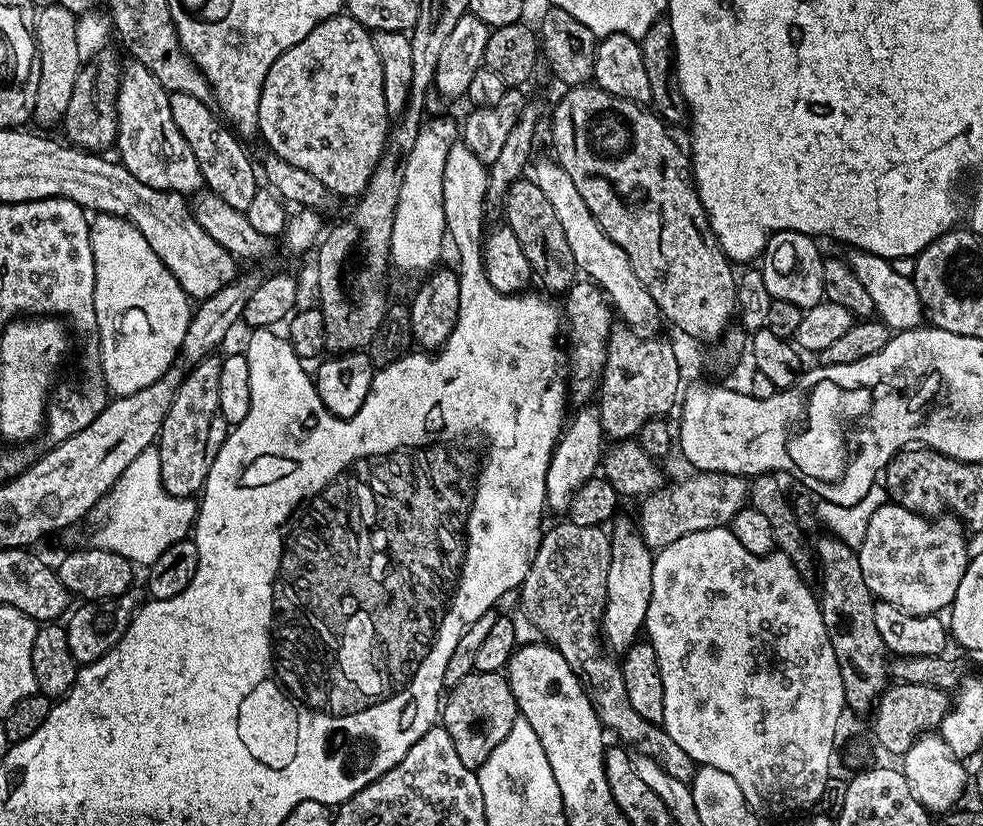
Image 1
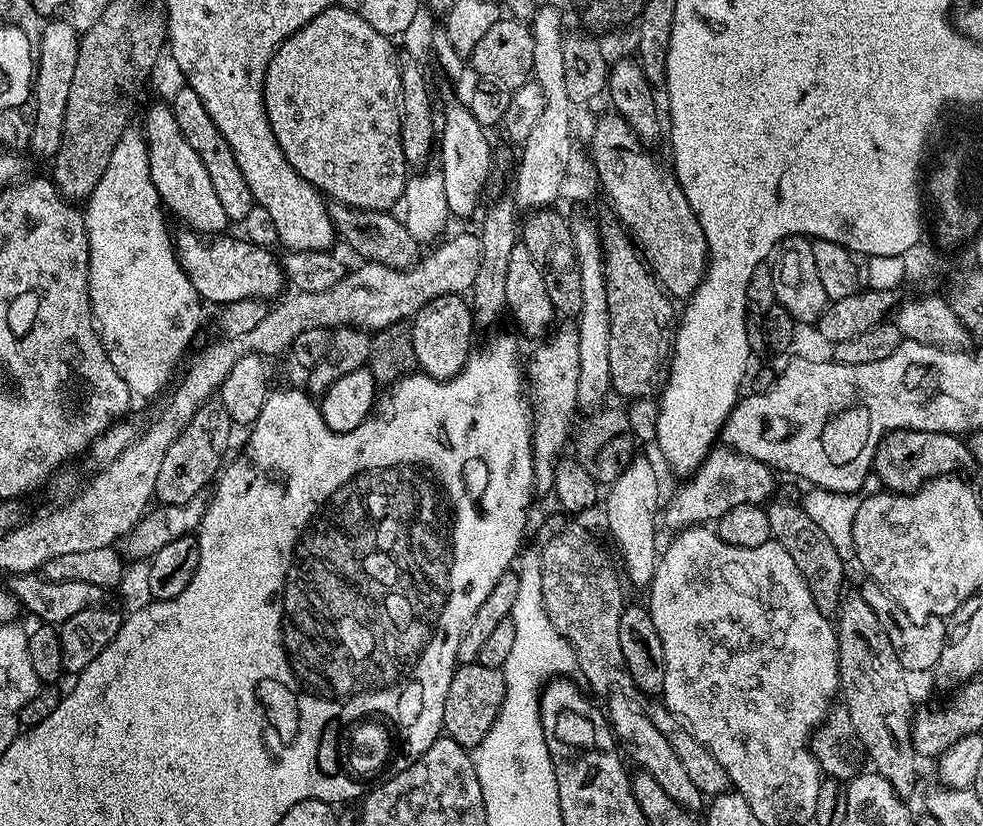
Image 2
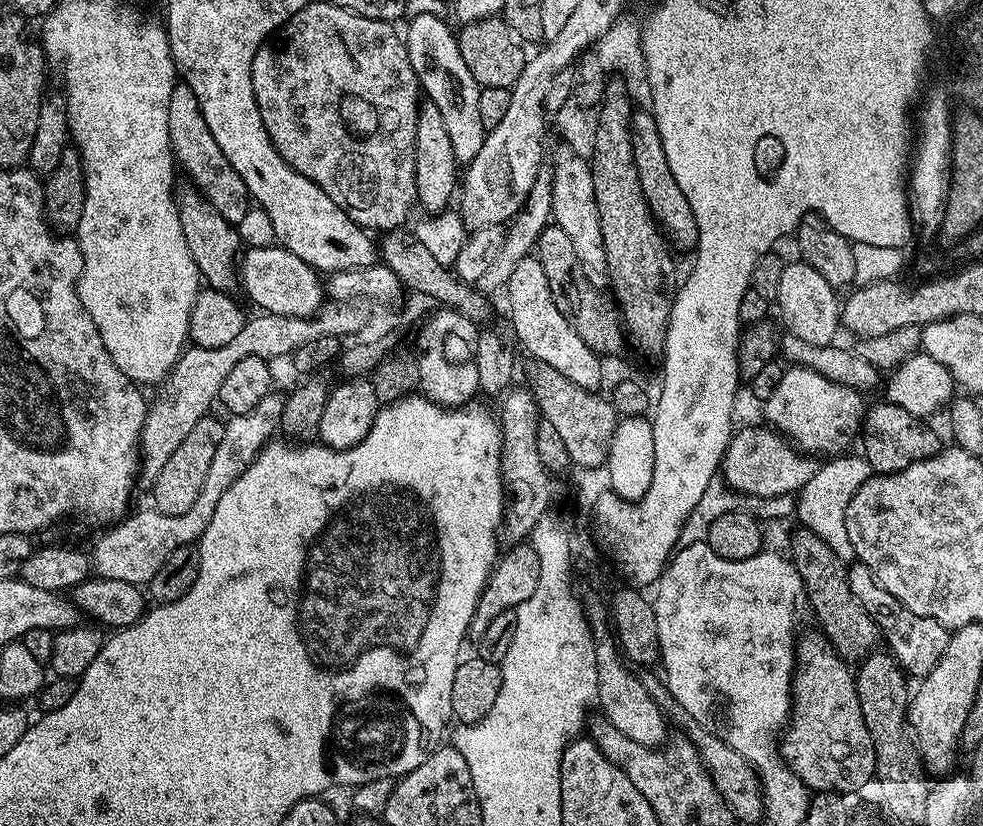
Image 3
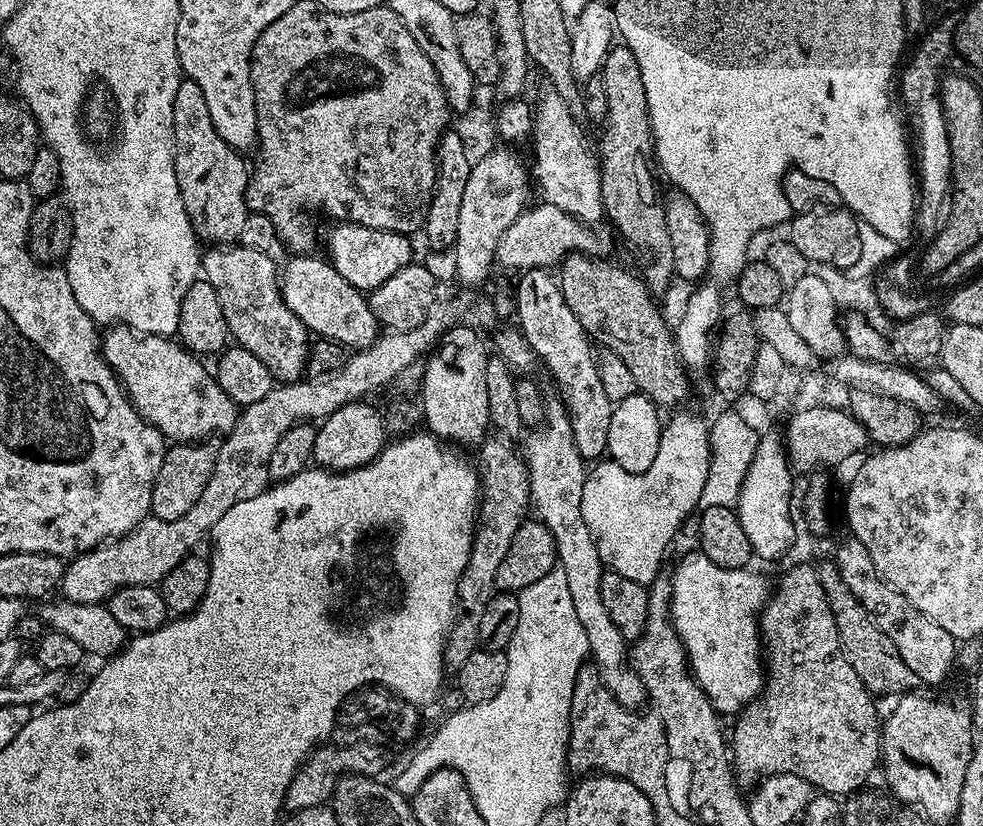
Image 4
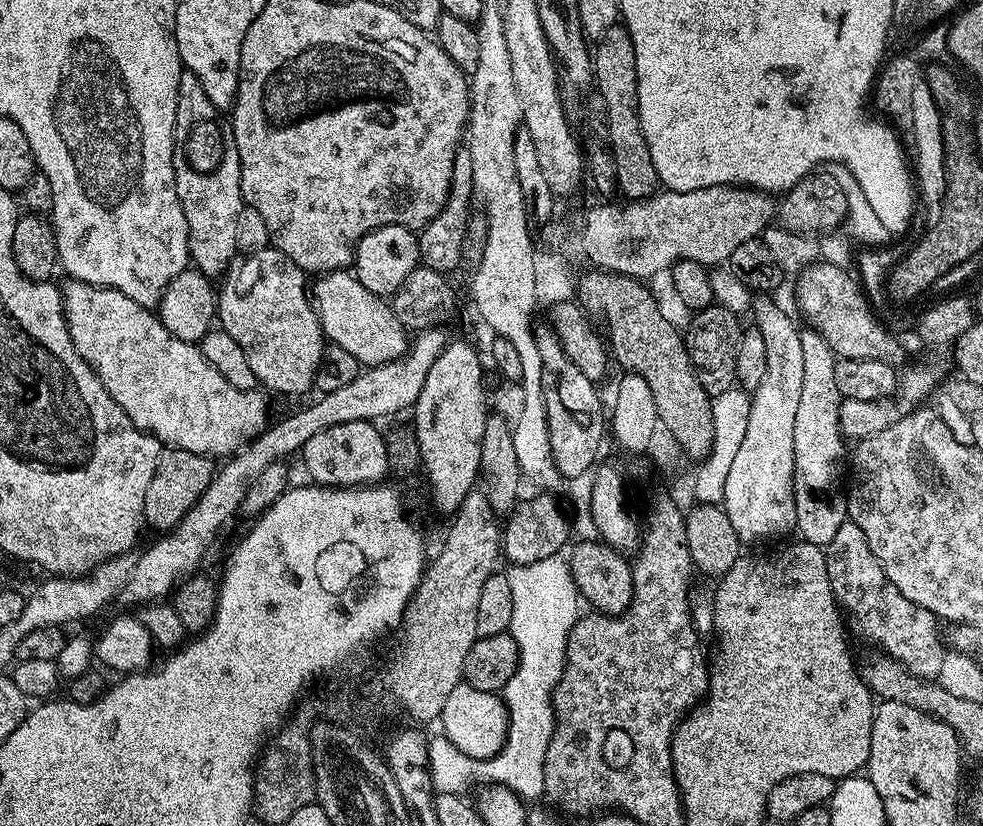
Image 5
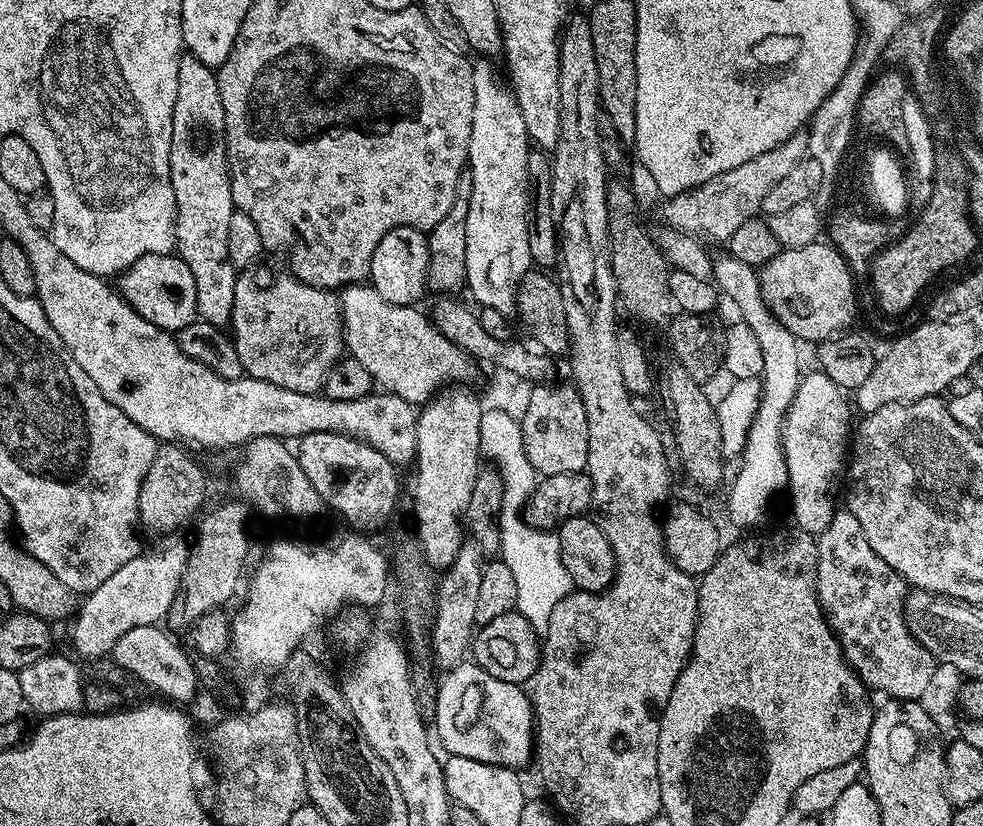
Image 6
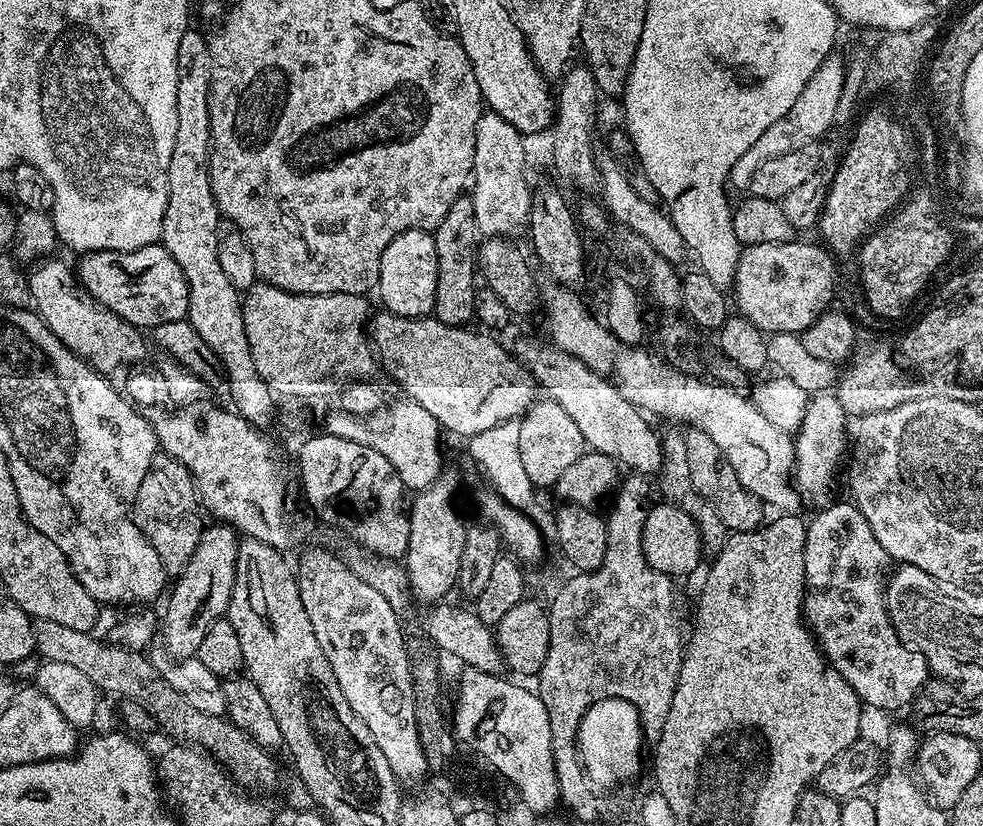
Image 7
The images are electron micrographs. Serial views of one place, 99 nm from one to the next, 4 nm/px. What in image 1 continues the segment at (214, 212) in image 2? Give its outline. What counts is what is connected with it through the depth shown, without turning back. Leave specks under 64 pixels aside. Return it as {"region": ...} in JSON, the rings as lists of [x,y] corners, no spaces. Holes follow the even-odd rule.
{"region":[[[129,63],[123,65],[116,99],[118,130],[114,148],[120,151],[119,163],[124,164],[138,182],[146,182],[146,186],[154,186],[163,192],[199,193],[205,187],[202,170],[198,158],[194,158],[194,150],[190,150],[190,142],[182,138],[174,114],[170,114],[169,91],[146,66]]]}

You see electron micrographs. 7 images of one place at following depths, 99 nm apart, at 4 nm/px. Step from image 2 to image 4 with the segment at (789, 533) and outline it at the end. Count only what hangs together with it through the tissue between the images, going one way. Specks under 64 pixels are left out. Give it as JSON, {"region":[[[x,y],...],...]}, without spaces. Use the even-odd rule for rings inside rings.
{"region":[[[831,559],[819,561],[816,564],[818,582],[822,590],[826,590],[826,602],[830,602],[830,614],[834,614],[834,626],[838,626],[838,642],[842,642],[842,654],[846,654],[846,662],[854,666],[854,674],[862,678],[862,682],[867,686],[873,697],[892,696],[899,698],[909,692],[917,691],[921,687],[922,681],[906,662],[898,654],[898,646],[882,634],[882,630],[874,622],[872,615],[850,594],[850,586],[842,582],[842,574],[838,566]]]}

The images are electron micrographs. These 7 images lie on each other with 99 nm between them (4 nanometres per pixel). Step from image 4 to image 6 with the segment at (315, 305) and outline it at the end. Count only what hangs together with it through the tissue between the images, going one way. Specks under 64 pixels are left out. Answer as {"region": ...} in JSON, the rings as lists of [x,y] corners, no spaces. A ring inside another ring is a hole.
{"region":[[[368,282],[363,284],[349,284],[347,288],[339,293],[339,297],[340,310],[344,321],[344,347],[347,355],[353,356],[358,362],[362,362],[362,366],[366,366],[366,370],[370,370],[373,381],[375,381],[383,391],[394,393],[398,398],[402,398],[407,404],[423,406],[427,404],[429,400],[433,399],[433,397],[435,397],[441,390],[447,389],[449,386],[460,382],[456,380],[468,380],[475,374],[477,365],[474,363],[472,357],[469,356],[468,353],[463,352],[463,350],[454,342],[450,342],[450,338],[446,338],[446,334],[439,332],[431,319],[429,319],[425,313],[423,316],[423,314],[419,312],[419,307],[410,304],[386,302],[386,298],[382,298],[382,294],[378,294],[378,290],[374,290],[371,283]]]}

